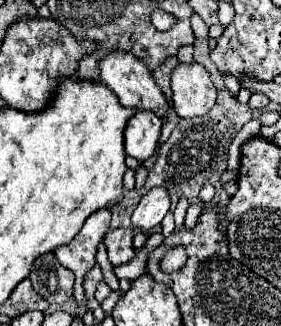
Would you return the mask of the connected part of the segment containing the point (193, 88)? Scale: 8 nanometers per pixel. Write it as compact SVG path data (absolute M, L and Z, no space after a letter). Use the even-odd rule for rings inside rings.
M180 63L172 71L172 103L178 117L198 117L208 113L216 103L216 89L210 81L210 73L198 65Z

